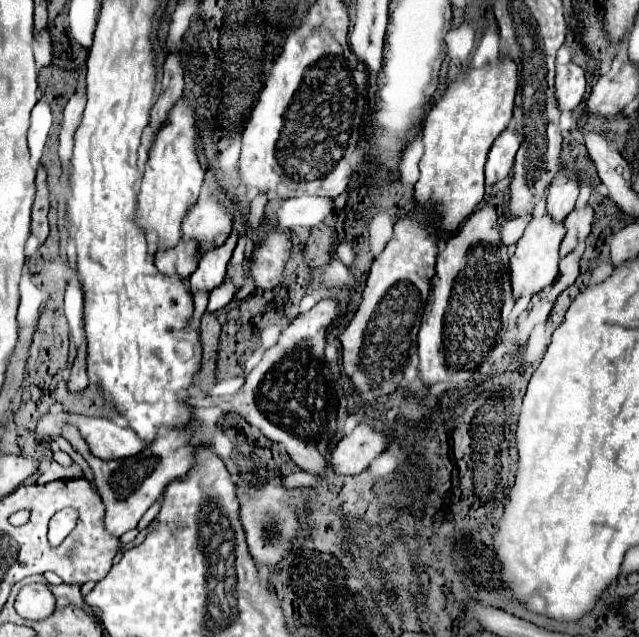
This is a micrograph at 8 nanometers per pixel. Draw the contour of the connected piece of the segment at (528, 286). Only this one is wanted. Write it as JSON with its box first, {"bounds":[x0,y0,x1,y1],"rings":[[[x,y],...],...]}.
{"bounds":[511,214,567,300],"rings":[[[543,214],[539,218],[533,218],[529,222],[529,226],[525,228],[525,234],[521,236],[521,240],[517,242],[517,250],[511,256],[511,286],[513,286],[513,296],[515,300],[519,300],[521,296],[533,296],[537,294],[541,288],[549,286],[549,282],[553,282],[557,278],[557,264],[559,264],[559,244],[565,236],[567,228],[563,222],[555,222],[553,218],[549,218],[549,214]]]}

